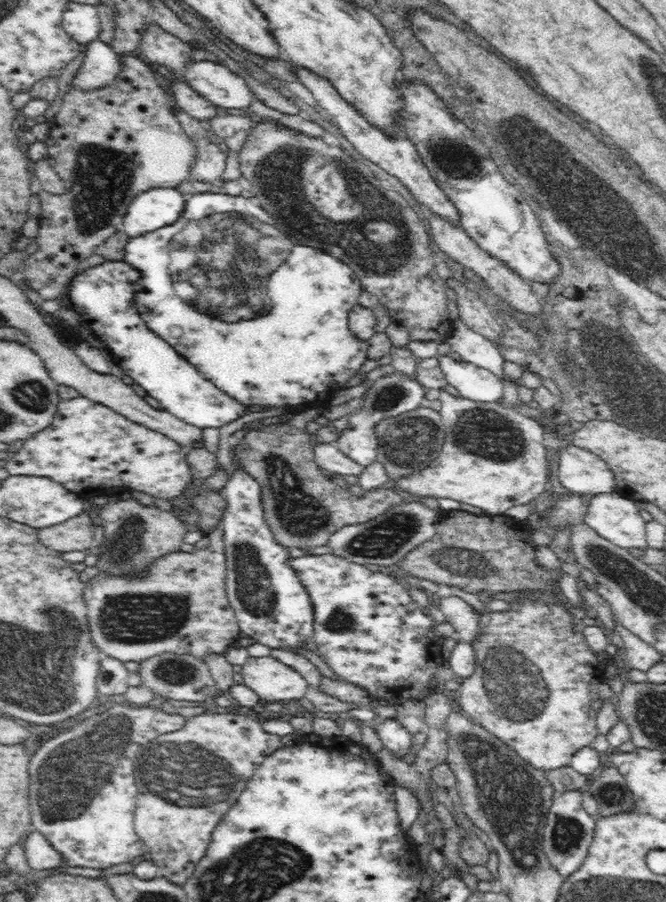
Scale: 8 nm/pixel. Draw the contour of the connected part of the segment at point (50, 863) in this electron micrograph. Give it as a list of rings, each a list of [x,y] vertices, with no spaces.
[[[32,830],[26,834],[26,838],[22,840],[24,850],[26,850],[26,858],[30,864],[30,870],[58,870],[64,866],[64,856],[62,852],[58,852],[44,834]]]

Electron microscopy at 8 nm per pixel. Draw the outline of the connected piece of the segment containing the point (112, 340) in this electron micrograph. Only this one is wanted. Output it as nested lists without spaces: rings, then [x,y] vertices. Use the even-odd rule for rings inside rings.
[[[102,262],[100,266],[92,266],[78,274],[70,284],[70,300],[74,310],[82,320],[88,320],[86,326],[94,330],[94,334],[112,348],[112,356],[118,358],[122,370],[126,370],[136,384],[140,384],[150,396],[160,400],[162,410],[172,412],[180,420],[198,426],[198,428],[222,428],[228,422],[246,416],[246,406],[236,402],[236,398],[228,398],[228,394],[220,394],[208,378],[204,378],[186,358],[182,358],[166,340],[162,340],[156,332],[144,326],[144,320],[138,314],[134,304],[134,286],[128,282],[134,278],[130,266],[122,262]]]

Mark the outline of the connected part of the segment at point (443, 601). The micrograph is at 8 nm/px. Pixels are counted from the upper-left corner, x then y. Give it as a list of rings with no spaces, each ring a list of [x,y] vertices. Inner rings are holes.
[[[440,596],[438,608],[444,612],[448,622],[460,630],[462,642],[474,642],[480,632],[480,614],[474,614],[474,608],[458,596]]]

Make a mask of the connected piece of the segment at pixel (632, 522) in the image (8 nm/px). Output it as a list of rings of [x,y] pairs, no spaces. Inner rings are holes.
[[[600,492],[594,496],[588,496],[588,514],[586,514],[586,524],[600,534],[602,538],[606,538],[608,542],[612,542],[618,548],[624,550],[640,550],[646,552],[648,550],[648,540],[646,540],[646,522],[640,518],[640,510],[636,508],[634,500],[614,492]]]

